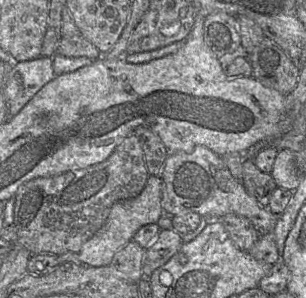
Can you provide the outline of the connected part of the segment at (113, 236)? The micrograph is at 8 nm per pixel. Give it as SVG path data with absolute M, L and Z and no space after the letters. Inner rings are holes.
M149 175L144 189L134 198L116 202L104 224L81 247L78 255L82 263L103 267L109 266L117 251L133 240L138 229L147 224L156 224L162 214L161 177Z

